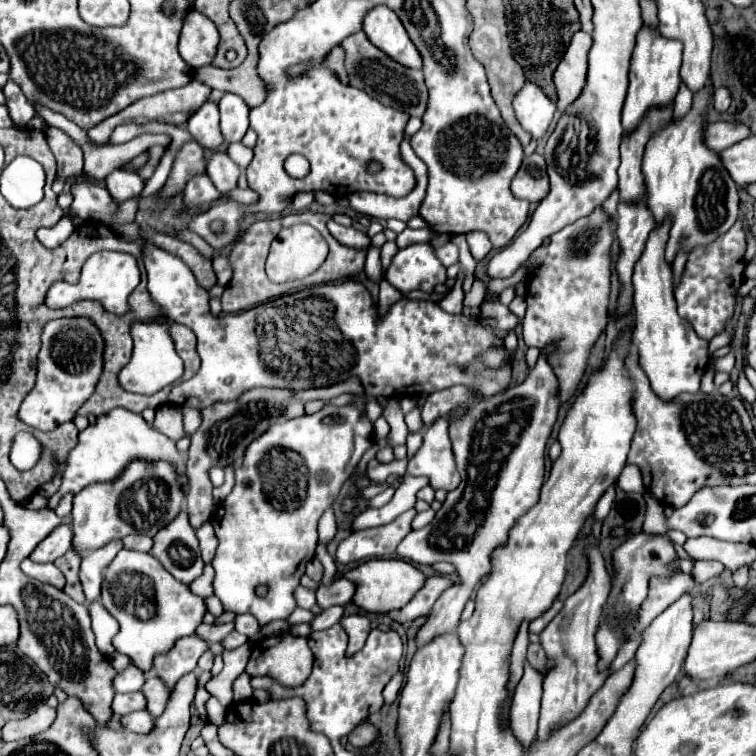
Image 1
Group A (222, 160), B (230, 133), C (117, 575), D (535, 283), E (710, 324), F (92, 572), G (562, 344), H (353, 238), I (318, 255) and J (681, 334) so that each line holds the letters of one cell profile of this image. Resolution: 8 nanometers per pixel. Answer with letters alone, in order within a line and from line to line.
A
B
C
D G
E
F
H
I
J

